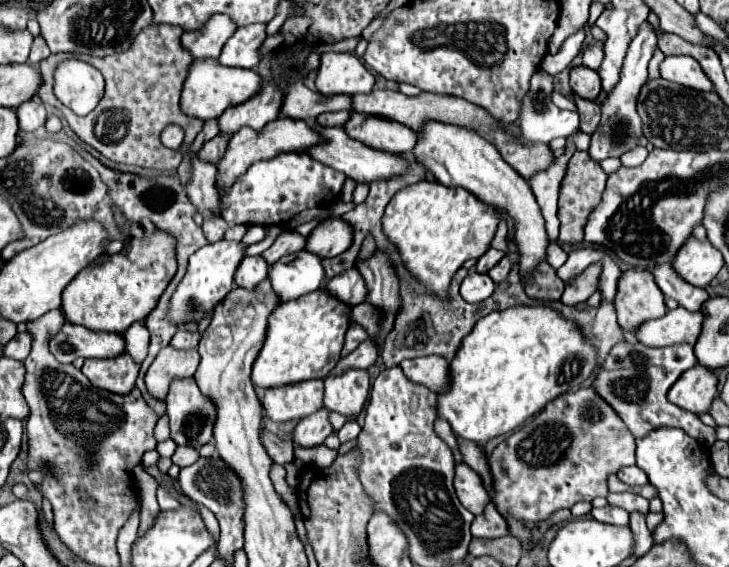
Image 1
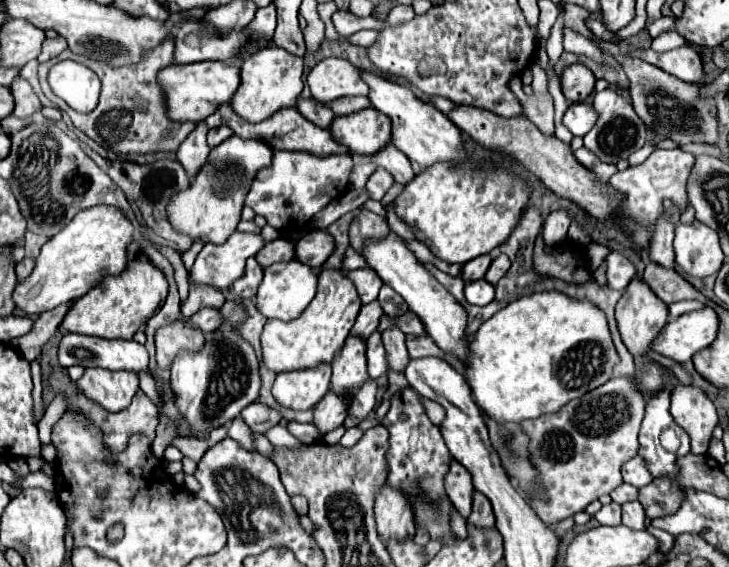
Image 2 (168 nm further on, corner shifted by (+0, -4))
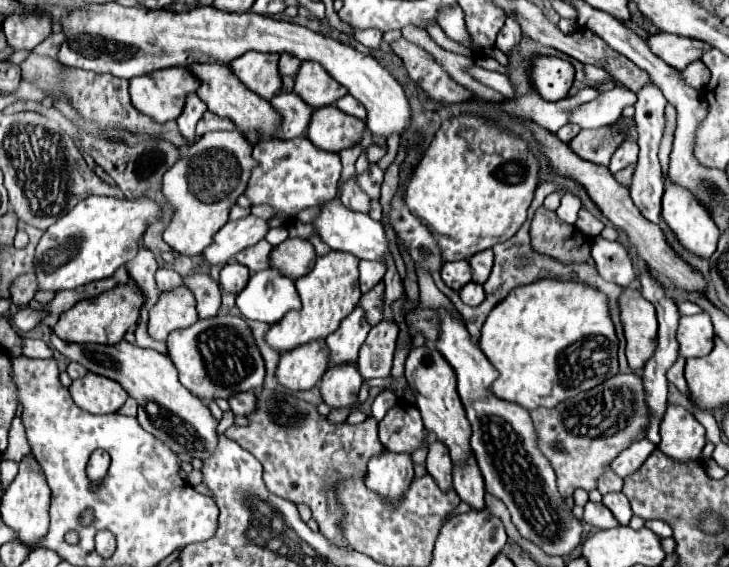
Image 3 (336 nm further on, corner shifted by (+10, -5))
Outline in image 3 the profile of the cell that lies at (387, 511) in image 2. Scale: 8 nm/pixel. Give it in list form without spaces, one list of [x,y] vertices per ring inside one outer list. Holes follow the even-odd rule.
[[[385,449],[381,451],[381,455],[373,455],[373,459],[369,459],[365,483],[369,489],[377,491],[391,503],[401,499],[411,479],[413,479],[411,455],[397,455]]]

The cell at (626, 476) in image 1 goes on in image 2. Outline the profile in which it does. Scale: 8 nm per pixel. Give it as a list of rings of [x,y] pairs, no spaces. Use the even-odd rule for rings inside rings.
[[[639,456],[631,458],[631,460],[623,466],[621,474],[623,474],[623,480],[625,480],[627,484],[635,486],[635,488],[643,488],[643,486],[647,486],[647,484],[653,480],[653,476],[649,474],[649,470],[645,468],[645,462],[643,462]]]

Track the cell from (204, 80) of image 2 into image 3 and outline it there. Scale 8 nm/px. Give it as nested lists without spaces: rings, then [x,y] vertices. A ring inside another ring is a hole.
[[[167,67],[157,73],[141,75],[129,81],[129,93],[131,93],[133,107],[157,123],[167,123],[171,119],[177,119],[185,107],[187,93],[197,91],[197,87],[199,87],[199,81],[185,67]]]

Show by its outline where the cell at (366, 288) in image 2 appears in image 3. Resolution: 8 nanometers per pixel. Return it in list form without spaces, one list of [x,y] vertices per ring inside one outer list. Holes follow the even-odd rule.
[[[359,261],[359,283],[361,283],[361,291],[367,293],[373,285],[377,285],[383,275],[385,275],[387,267],[383,263],[373,263],[373,261]]]

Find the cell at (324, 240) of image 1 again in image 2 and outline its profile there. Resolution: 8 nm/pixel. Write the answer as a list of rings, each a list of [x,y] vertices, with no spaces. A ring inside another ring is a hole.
[[[311,230],[295,244],[295,258],[299,262],[307,262],[311,268],[321,268],[323,262],[333,254],[335,240],[325,230]]]

